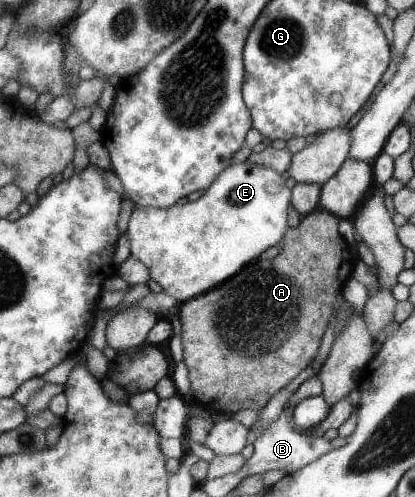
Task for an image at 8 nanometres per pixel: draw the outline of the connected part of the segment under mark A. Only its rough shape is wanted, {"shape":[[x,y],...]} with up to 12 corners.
{"shape":[[321,207],[179,306],[194,400],[261,411],[353,269]]}

